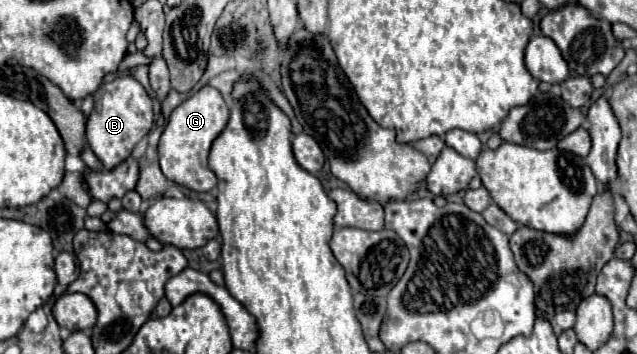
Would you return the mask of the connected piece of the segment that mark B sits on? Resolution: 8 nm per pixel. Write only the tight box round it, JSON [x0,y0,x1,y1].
[85,77,153,171]

